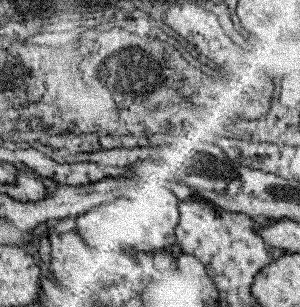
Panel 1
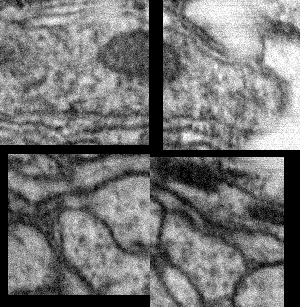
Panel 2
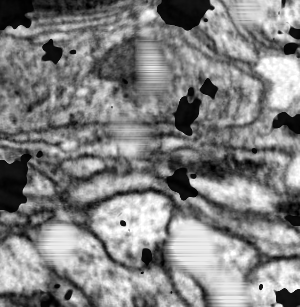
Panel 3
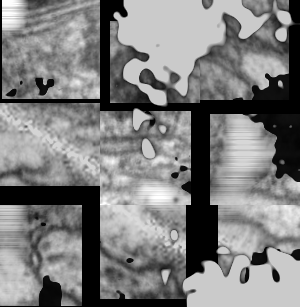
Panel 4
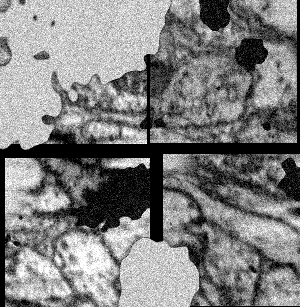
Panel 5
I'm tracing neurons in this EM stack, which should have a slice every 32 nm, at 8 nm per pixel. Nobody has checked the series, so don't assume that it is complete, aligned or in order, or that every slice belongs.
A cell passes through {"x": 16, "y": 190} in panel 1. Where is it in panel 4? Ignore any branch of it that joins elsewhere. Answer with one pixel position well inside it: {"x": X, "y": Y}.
{"x": 56, "y": 178}

